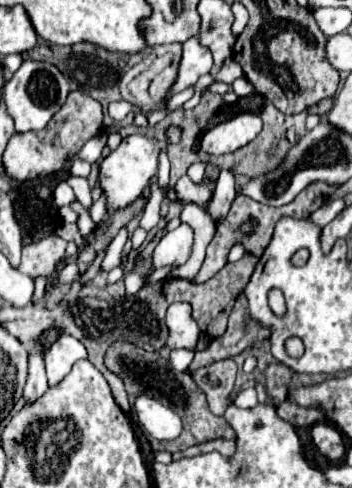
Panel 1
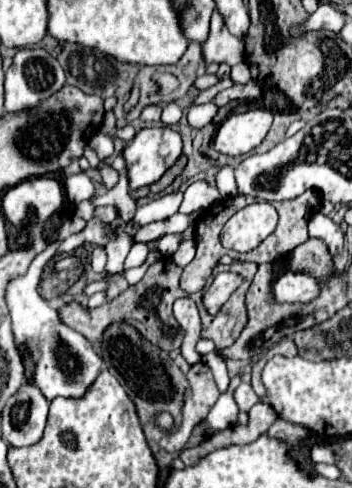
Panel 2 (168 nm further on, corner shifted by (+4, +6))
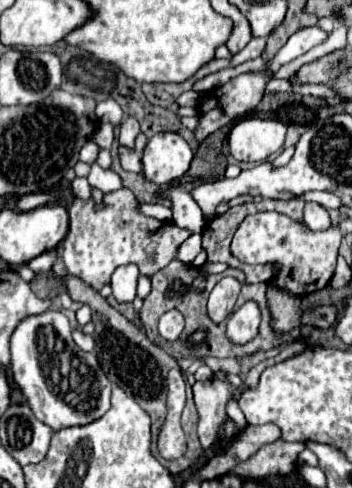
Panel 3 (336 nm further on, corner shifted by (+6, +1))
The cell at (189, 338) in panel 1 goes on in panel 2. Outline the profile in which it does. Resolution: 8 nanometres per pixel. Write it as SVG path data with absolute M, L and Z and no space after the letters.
M179 298L173 304L173 312L177 322L181 324L181 328L185 330L185 338L183 338L183 346L181 346L181 356L193 366L201 362L201 356L195 350L195 344L199 342L199 332L201 332L201 320L199 320L199 312L197 312L197 304L191 298Z

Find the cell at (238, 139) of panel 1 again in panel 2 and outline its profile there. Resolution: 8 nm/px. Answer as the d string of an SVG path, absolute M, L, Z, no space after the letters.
M265 108L231 114L217 130L213 148L221 154L241 156L255 150L267 136L273 124L273 114Z

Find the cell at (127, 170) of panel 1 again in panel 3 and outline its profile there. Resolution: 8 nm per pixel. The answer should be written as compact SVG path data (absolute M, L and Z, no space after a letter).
M157 133L143 149L143 177L155 185L167 185L179 179L193 159L193 151L177 133Z

